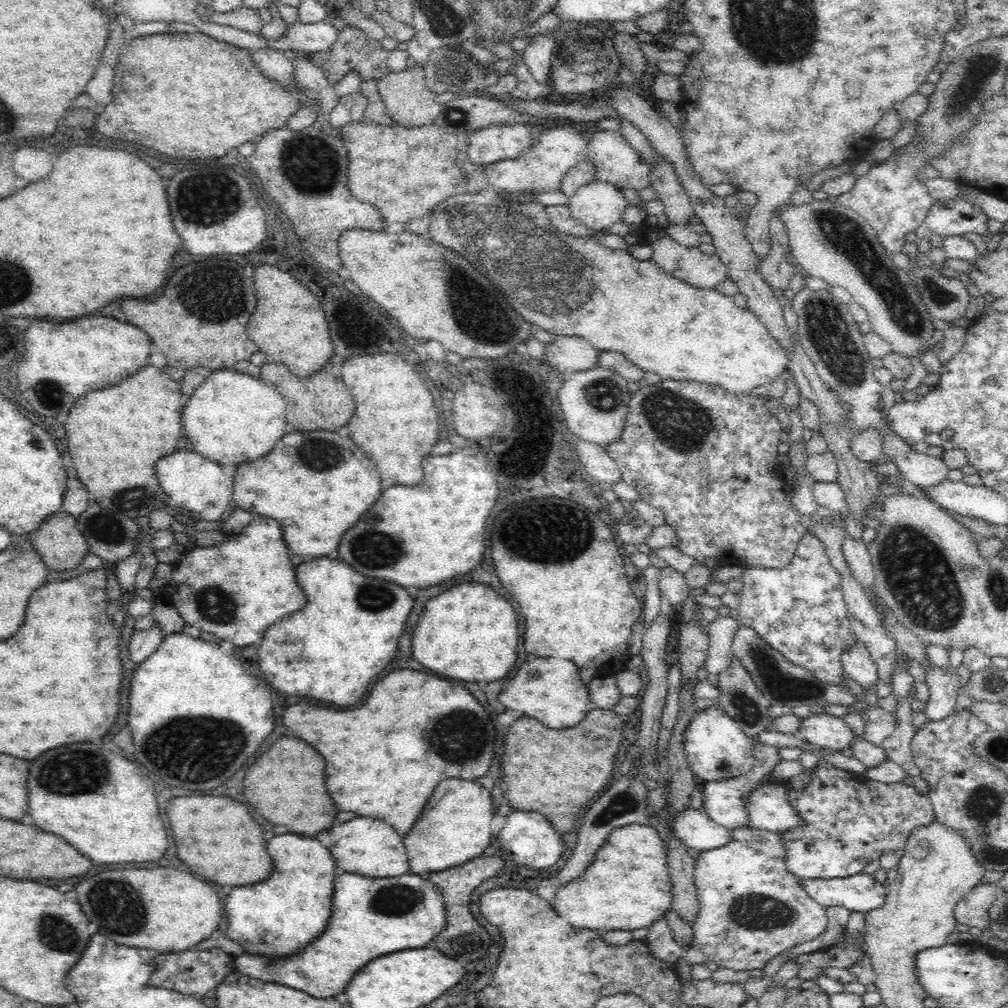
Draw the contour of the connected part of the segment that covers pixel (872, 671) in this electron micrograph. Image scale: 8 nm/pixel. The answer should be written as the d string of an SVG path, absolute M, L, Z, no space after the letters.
M864 643L852 644L840 654L843 671L863 690L876 691L876 680L879 678L877 666L872 660Z

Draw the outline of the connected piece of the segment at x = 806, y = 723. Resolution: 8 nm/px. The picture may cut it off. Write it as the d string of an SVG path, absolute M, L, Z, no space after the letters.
M812 712L808 718L804 718L799 736L828 751L848 749L854 741L854 733L842 717L834 717L825 712Z

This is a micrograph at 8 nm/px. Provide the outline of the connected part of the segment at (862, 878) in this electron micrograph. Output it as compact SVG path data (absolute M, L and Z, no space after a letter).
M872 874L848 877L802 879L806 893L822 906L842 906L851 912L865 913L885 904L888 887Z

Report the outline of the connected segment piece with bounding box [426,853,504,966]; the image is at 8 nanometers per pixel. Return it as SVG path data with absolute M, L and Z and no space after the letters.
M500 853L496 856L478 856L472 858L470 862L464 862L462 866L452 866L448 870L440 870L440 872L429 873L426 878L437 887L442 894L444 900L444 908L446 909L446 926L444 930L440 930L440 934L432 939L428 946L432 949L442 951L446 956L458 960L458 962L466 966L467 962L472 962L480 950L484 952L488 944L492 944L490 933L482 926L476 918L470 913L468 904L471 902L471 894L484 880L492 878L498 874L498 870L504 868L504 860Z

